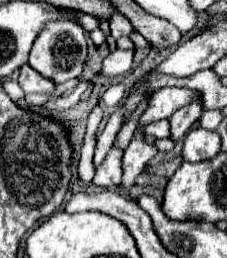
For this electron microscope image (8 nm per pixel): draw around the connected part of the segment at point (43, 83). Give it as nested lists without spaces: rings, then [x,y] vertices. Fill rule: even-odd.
[[[29,64],[21,66],[21,74],[19,74],[19,86],[23,88],[25,94],[45,94],[49,96],[51,92],[57,90],[57,84],[39,76],[35,70],[31,70]]]

